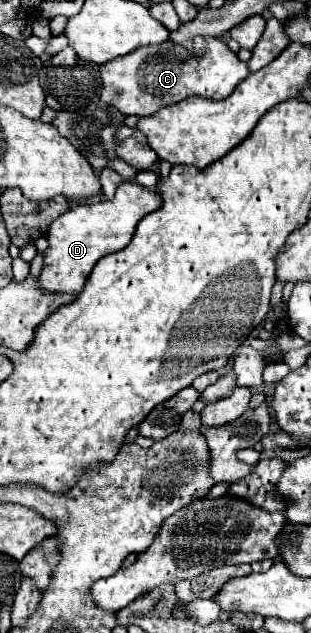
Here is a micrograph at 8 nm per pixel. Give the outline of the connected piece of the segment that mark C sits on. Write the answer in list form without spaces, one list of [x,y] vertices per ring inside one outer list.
[[[195,37],[193,53],[171,41],[147,45],[133,53],[113,59],[99,67],[101,73],[101,101],[115,107],[123,115],[147,117],[155,115],[161,107],[179,103],[187,97],[199,95],[207,99],[225,99],[249,75],[247,63],[239,61],[229,47],[217,37]]]

